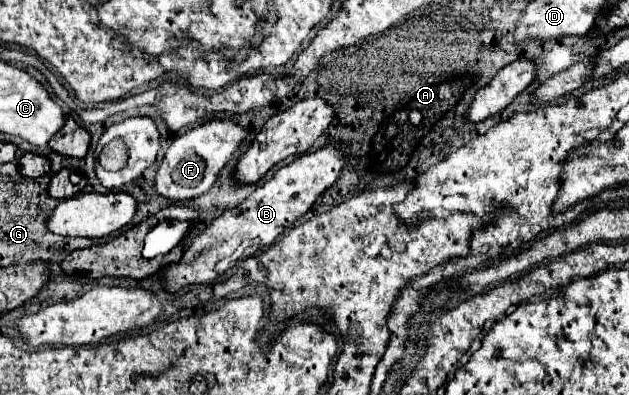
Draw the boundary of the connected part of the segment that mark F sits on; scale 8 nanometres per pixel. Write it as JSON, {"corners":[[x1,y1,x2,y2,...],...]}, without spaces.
{"corners":[[211,120,175,138,169,150,165,152,161,166,157,168,155,174,157,194,177,202,205,194,215,184,221,168,227,164,233,152,243,144,243,140,245,140,245,130,231,120]]}

